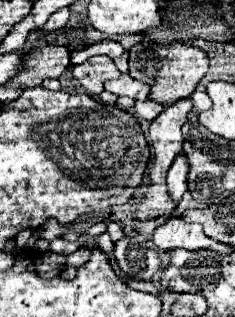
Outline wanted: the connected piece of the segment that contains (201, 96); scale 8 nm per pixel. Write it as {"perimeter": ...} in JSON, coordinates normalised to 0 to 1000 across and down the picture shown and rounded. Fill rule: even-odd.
{"perimeter":[[[826,290],[817,297],[817,315],[826,315],[826,347],[809,353],[809,372],[817,366],[834,366],[843,353],[860,353],[860,347],[885,347],[885,341],[902,341],[902,315],[885,309],[885,297],[877,290]]]}

